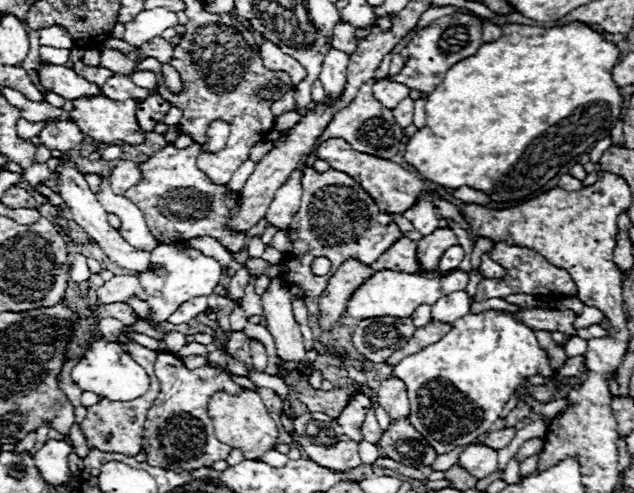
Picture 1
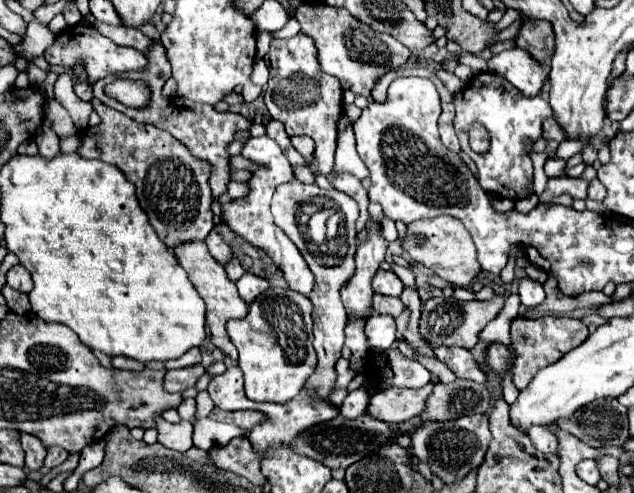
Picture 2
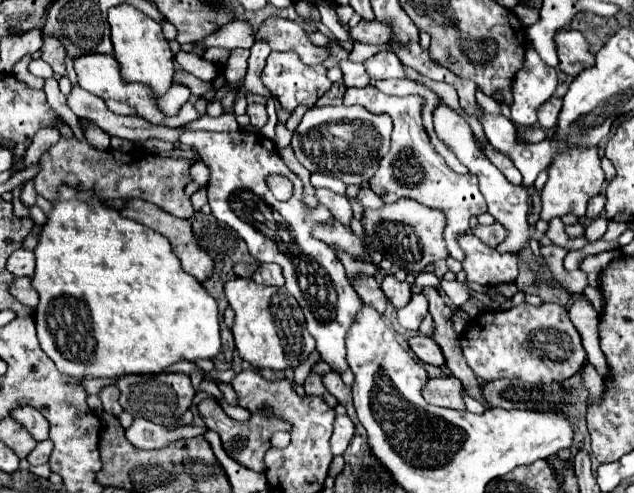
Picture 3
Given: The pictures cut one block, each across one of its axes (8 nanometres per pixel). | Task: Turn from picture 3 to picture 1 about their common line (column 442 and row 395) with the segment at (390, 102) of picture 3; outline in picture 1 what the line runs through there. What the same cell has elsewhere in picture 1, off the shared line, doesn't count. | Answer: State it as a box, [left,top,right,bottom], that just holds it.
[142,354,242,472]

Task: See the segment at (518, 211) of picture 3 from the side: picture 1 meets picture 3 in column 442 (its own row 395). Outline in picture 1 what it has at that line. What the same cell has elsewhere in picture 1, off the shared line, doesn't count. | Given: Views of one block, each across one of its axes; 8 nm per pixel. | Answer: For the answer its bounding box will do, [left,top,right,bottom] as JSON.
[72,340,150,400]

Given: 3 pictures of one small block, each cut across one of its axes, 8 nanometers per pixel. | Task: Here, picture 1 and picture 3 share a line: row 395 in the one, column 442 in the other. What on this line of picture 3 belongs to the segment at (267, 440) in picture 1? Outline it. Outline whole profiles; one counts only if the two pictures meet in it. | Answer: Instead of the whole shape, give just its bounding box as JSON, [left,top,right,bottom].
[362,198,448,274]

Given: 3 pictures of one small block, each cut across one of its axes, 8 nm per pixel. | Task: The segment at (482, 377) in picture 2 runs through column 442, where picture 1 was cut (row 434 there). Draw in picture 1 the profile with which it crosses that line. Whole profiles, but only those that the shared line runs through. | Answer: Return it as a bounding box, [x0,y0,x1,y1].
[338,396,372,442]

